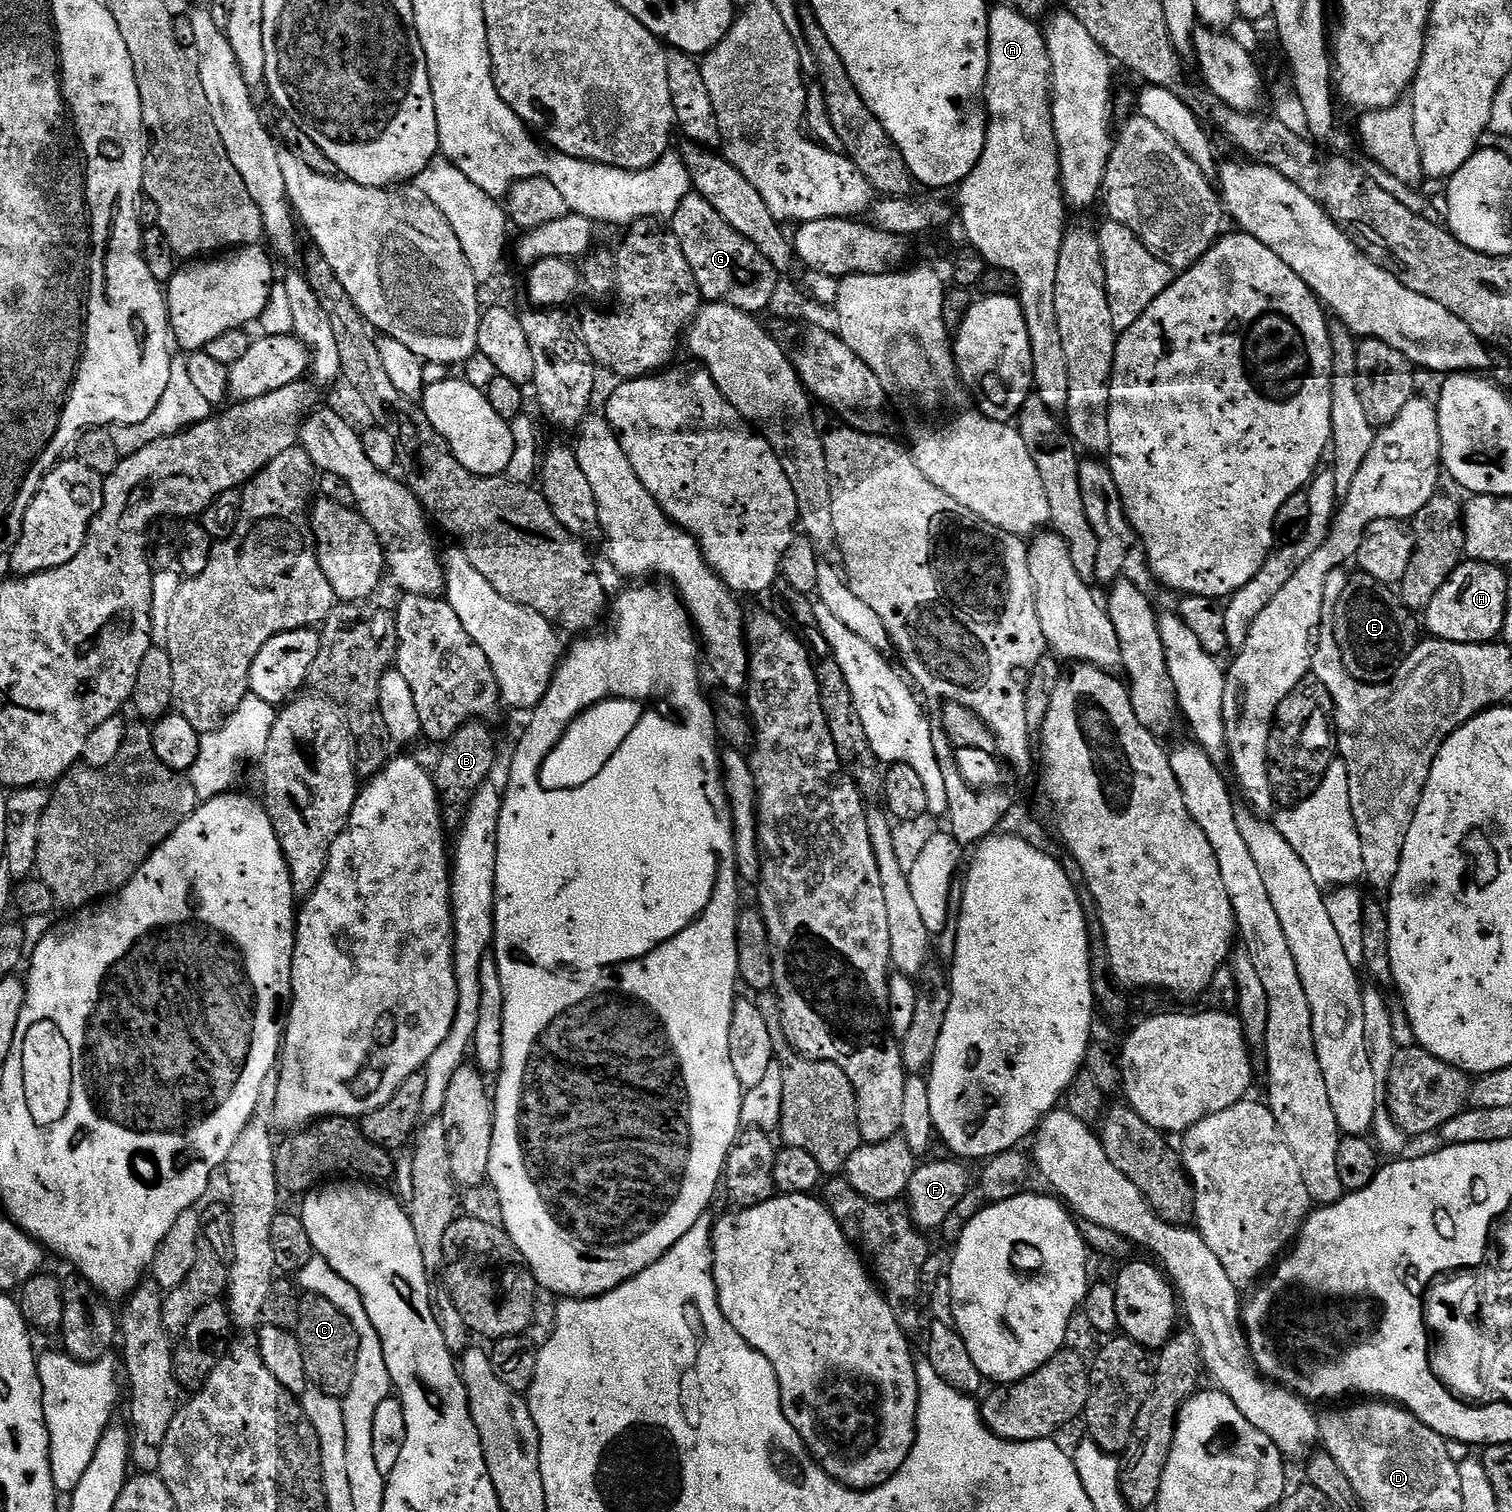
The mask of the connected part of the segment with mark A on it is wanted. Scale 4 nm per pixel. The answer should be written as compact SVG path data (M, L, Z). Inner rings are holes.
M1004 2L991 9L988 14L988 73L984 83L984 102L988 110L988 133L986 142L982 150L982 158L970 170L968 177L958 185L960 192L960 208L958 204L958 220L964 223L964 232L968 235L967 243L980 253L984 259L985 265L1001 268L1004 272L1009 272L1016 279L1015 291L1018 293L1018 299L1022 306L1022 314L1026 320L1026 331L1030 334L1030 354L1032 355L1032 387L1034 395L1042 398L1046 406L1054 413L1063 414L1066 410L1066 398L1070 396L1070 374L1066 371L1066 354L1062 351L1062 334L1058 334L1058 313L1054 310L1054 282L1058 278L1058 254L1062 250L1064 233L1064 208L1066 201L1064 192L1060 188L1060 155L1056 145L1056 135L1054 134L1054 122L1052 121L1052 67L1048 57L1048 47L1044 41L1044 33L1041 25L1035 19L1023 16L1011 3Z

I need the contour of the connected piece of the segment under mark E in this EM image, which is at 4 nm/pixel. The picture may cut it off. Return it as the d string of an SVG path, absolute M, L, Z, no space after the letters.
M1361 571L1349 575L1346 590L1342 590L1342 598L1338 598L1332 617L1334 638L1346 670L1358 682L1373 686L1387 685L1395 681L1392 680L1395 676L1397 679L1422 632L1417 613L1406 607L1389 585Z

